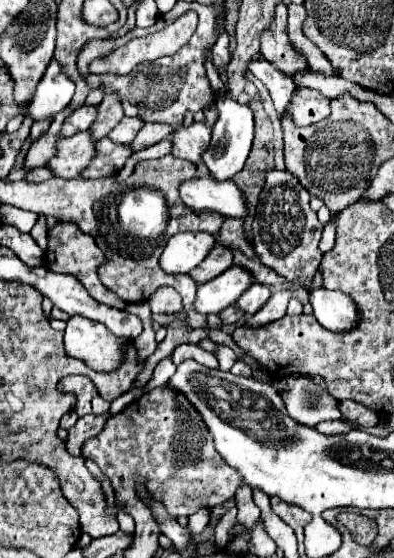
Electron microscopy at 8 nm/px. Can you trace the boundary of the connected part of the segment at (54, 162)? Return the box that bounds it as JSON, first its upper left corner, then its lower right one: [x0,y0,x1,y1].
[48,131,94,179]

